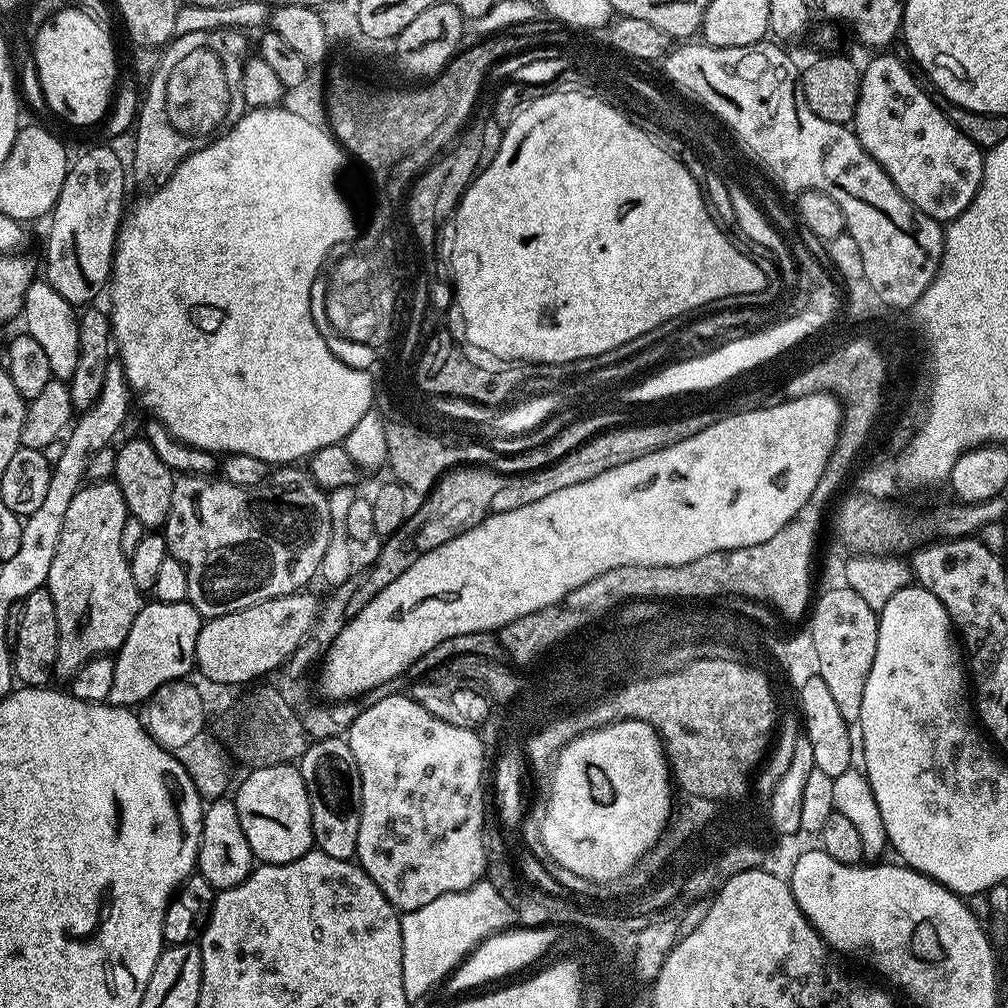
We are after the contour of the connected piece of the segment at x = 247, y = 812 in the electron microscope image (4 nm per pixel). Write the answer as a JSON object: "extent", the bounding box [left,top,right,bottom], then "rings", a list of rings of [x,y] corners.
{"extent":[234,763,313,864],"rings":[[[295,763],[266,765],[253,767],[248,777],[234,793],[238,822],[242,822],[242,834],[246,834],[246,842],[250,842],[253,857],[260,864],[285,864],[302,858],[302,854],[313,851],[312,815],[310,814],[310,798],[306,786],[302,782],[302,774]]]}

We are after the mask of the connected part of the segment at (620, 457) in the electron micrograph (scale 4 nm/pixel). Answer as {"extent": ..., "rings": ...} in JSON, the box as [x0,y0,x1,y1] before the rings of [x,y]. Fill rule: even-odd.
{"extent":[492,412,713,512],"rings":[[[696,412],[693,416],[682,417],[681,420],[664,420],[661,424],[640,424],[634,428],[623,428],[622,426],[610,432],[601,432],[599,436],[595,436],[593,440],[587,440],[580,448],[575,448],[570,454],[566,454],[560,460],[555,460],[547,468],[539,468],[537,472],[509,475],[504,481],[502,490],[498,490],[498,494],[494,494],[492,512],[518,510],[518,506],[530,506],[530,502],[538,502],[538,498],[546,498],[546,494],[554,494],[554,490],[562,490],[566,486],[586,482],[586,478],[594,478],[614,466],[622,466],[622,462],[630,462],[639,456],[654,454],[654,450],[662,450],[674,442],[682,442],[686,438],[693,436],[694,433],[701,432],[703,428],[712,424],[713,419],[713,413]]]}

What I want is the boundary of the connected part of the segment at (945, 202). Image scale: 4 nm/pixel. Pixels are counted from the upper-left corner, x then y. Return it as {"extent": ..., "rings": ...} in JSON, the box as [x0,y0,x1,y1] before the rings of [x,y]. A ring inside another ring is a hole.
{"extent":[854,54,985,222],"rings":[[[888,54],[877,55],[880,56],[877,60],[863,65],[854,121],[856,137],[862,142],[866,154],[870,154],[870,158],[874,158],[874,162],[878,162],[882,170],[886,170],[894,186],[898,186],[900,193],[915,208],[941,222],[958,220],[974,203],[976,191],[981,188],[985,153],[948,121],[939,103],[936,105],[920,89],[919,82],[912,77],[911,67],[908,69],[896,56],[884,55]]]}

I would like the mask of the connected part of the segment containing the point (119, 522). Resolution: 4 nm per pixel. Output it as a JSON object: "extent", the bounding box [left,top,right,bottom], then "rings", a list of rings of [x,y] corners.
{"extent":[46,478,142,678],"rings":[[[112,478],[85,483],[66,510],[62,538],[58,538],[58,550],[54,550],[54,563],[46,585],[50,598],[54,598],[54,614],[58,614],[58,654],[54,669],[57,677],[70,678],[95,656],[119,652],[122,642],[126,642],[126,634],[130,634],[130,626],[134,626],[134,618],[142,607],[142,594],[134,586],[126,544],[124,548],[124,523],[129,520],[122,490]]]}

